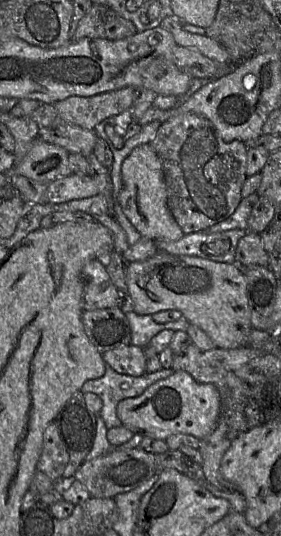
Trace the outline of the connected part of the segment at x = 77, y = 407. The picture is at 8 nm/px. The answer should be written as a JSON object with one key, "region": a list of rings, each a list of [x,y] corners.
{"region":[[[82,392],[76,393],[54,419],[69,454],[61,480],[72,478],[86,461],[95,439],[96,421],[97,416],[87,408]]]}

